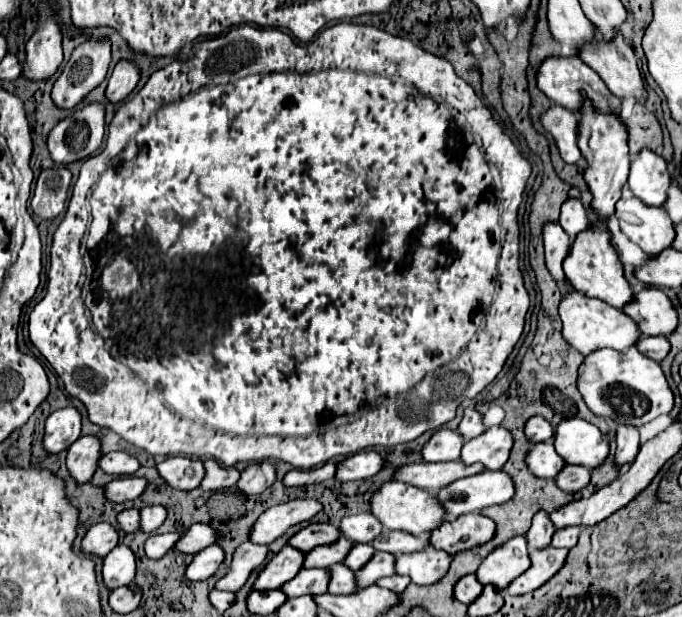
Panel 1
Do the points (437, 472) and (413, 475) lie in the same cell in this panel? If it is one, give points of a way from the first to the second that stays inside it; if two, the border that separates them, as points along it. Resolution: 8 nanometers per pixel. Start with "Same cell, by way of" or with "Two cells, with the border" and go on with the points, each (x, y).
Same cell, by way of (424, 473)

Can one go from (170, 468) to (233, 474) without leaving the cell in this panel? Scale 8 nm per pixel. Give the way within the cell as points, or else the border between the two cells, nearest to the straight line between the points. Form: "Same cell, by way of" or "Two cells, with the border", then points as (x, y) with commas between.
Two cells, with the border (200, 488), (201, 483), (204, 479), (204, 474), (206, 473), (206, 469), (204, 468), (204, 459)

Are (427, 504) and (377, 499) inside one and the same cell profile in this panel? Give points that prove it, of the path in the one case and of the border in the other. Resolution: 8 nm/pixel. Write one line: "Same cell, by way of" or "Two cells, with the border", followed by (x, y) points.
Same cell, by way of (406, 508)

